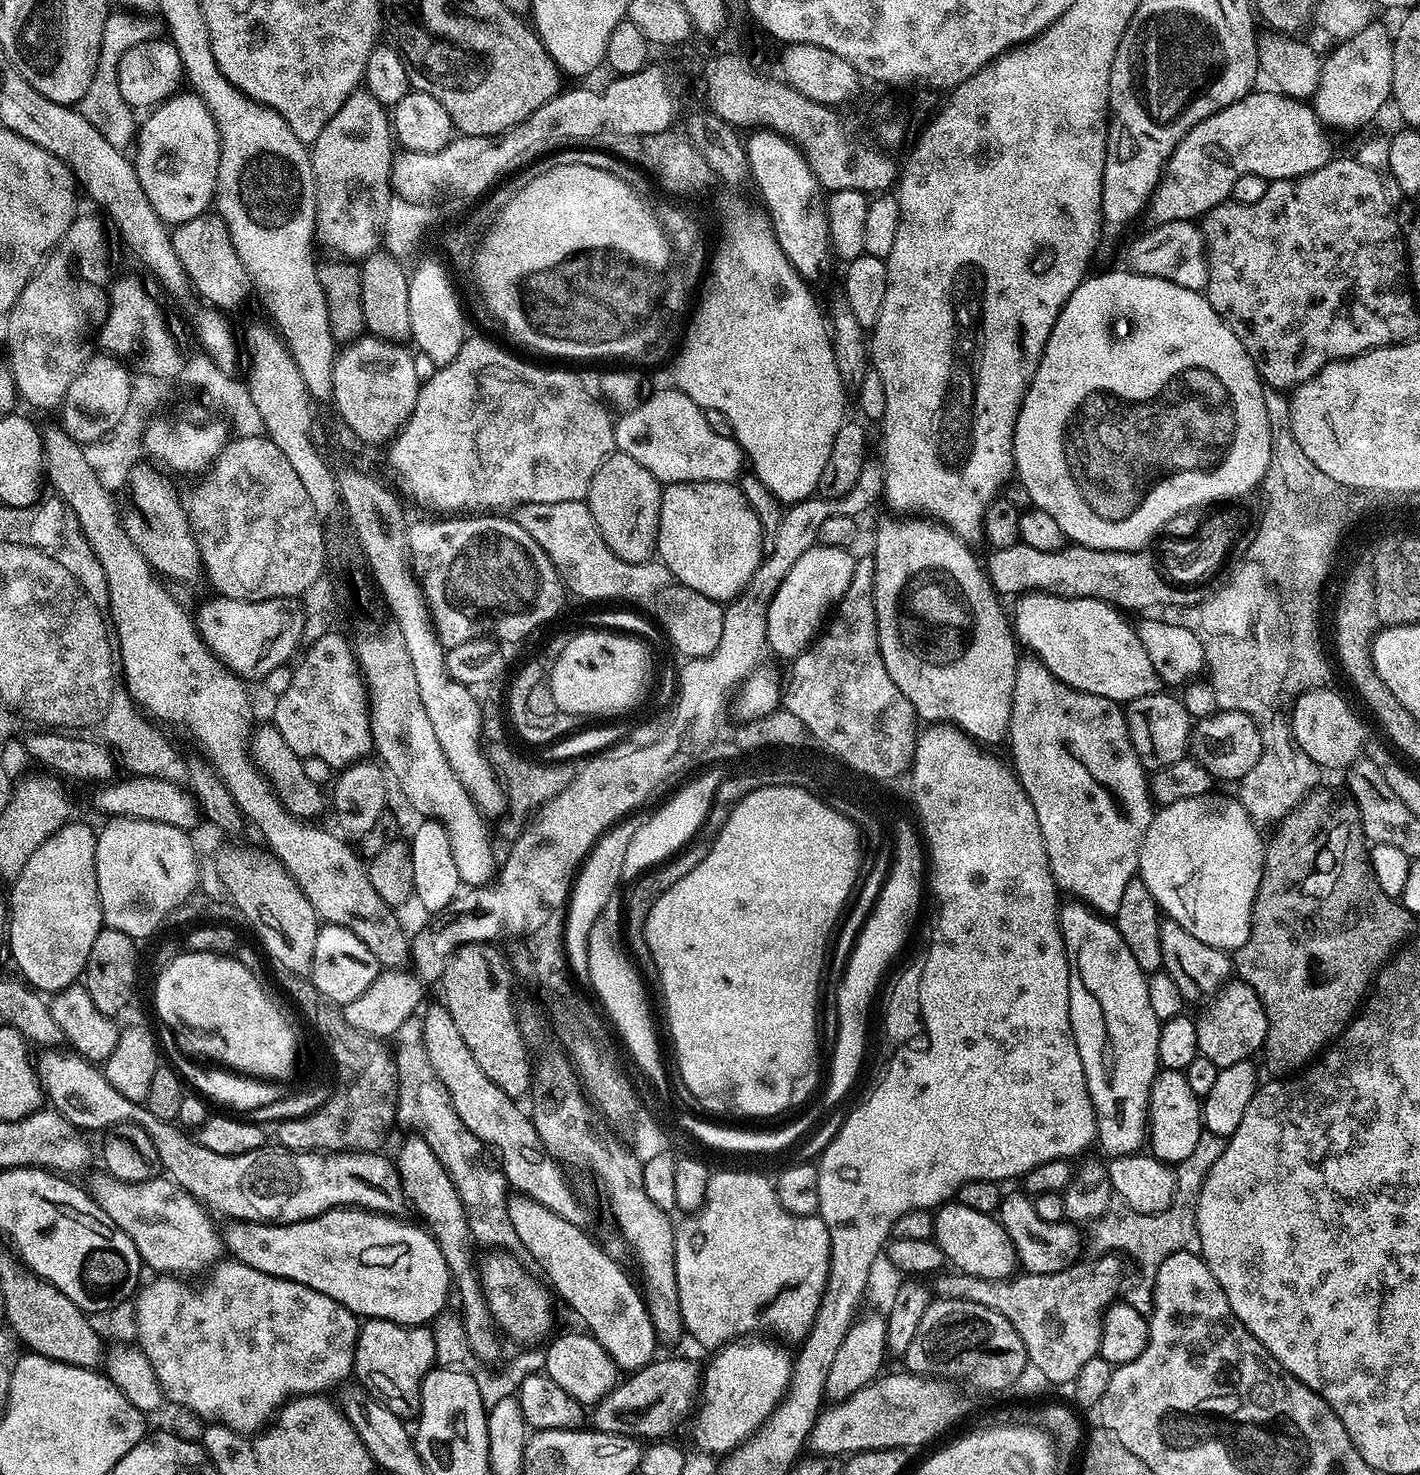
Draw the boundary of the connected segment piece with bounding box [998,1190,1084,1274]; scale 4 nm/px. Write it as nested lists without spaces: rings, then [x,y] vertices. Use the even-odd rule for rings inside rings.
[[[1017,1190],[1003,1197],[1000,1202],[998,1219],[1016,1251],[1019,1267],[1025,1273],[1058,1274],[1071,1264],[1081,1259],[1080,1247],[1084,1240],[1075,1223],[1059,1220],[1058,1222],[1042,1222],[1038,1218],[1038,1210],[1034,1210],[1032,1200],[1023,1191]]]

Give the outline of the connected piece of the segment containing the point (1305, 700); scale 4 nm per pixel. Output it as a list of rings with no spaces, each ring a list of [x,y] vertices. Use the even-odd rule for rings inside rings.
[[[1314,688],[1295,700],[1290,711],[1291,734],[1300,751],[1305,752],[1322,770],[1347,769],[1361,759],[1364,748],[1364,724],[1356,712],[1332,688]]]

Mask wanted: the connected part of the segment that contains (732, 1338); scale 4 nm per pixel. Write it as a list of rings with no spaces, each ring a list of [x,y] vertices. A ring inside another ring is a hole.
[[[713,1171],[708,1178],[704,1206],[695,1219],[688,1218],[684,1225],[676,1228],[676,1281],[678,1282],[678,1302],[680,1313],[684,1319],[685,1333],[693,1336],[704,1348],[719,1350],[726,1344],[739,1341],[741,1338],[752,1338],[755,1332],[773,1332],[784,1340],[803,1341],[816,1317],[816,1311],[823,1298],[824,1287],[828,1282],[828,1266],[830,1263],[830,1234],[826,1230],[819,1215],[795,1216],[776,1201],[776,1190],[771,1179],[759,1176],[756,1172],[716,1172]]]

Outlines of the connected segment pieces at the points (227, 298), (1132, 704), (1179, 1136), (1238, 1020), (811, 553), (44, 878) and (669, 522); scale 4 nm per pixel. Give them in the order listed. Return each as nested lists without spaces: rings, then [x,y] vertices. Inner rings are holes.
[[[212,210],[203,212],[198,218],[190,218],[190,222],[175,225],[171,233],[174,254],[178,254],[178,262],[182,262],[182,270],[186,270],[197,297],[202,296],[211,307],[229,310],[238,307],[248,292],[250,296],[246,266],[242,266],[230,230],[219,214]]]
[[[1167,691],[1151,692],[1142,698],[1127,701],[1126,715],[1128,733],[1140,764],[1145,770],[1165,768],[1185,759],[1190,748],[1194,727],[1193,717],[1188,717],[1188,708],[1176,696],[1167,696]]]
[[[1160,1068],[1150,1086],[1148,1139],[1151,1155],[1164,1164],[1181,1164],[1194,1151],[1202,1131],[1202,1100],[1190,1090],[1183,1072]],[[1152,1144],[1152,1148],[1151,1148]]]
[[[1232,978],[1208,1002],[1209,1004],[1204,1008],[1204,1013],[1198,1016],[1196,1020],[1200,1055],[1210,1058],[1210,1062],[1214,1062],[1214,1066],[1218,1069],[1234,1066],[1234,1062],[1242,1062],[1243,1060],[1255,1057],[1255,1052],[1257,1055],[1263,1049],[1264,1040],[1268,1037],[1268,1019],[1266,1018],[1264,1007],[1258,998],[1258,994],[1249,984],[1244,983],[1243,980]]]
[[[817,543],[802,553],[789,573],[782,578],[782,584],[769,603],[767,647],[780,656],[795,658],[806,651],[825,627],[830,613],[840,603],[842,594],[854,578],[857,557],[847,548],[835,548]]]
[[[88,824],[62,825],[30,854],[30,862],[15,877],[12,897],[7,897],[6,939],[12,960],[25,977],[20,976],[40,994],[55,994],[83,977],[90,946],[105,927],[96,877],[96,838]]]
[[[686,482],[670,484],[660,494],[660,521],[655,555],[659,563],[668,568],[669,577],[675,583],[684,584],[706,598],[731,602],[751,582],[752,575],[758,570],[766,556],[766,537],[758,522],[758,514],[746,502],[739,486],[732,482]]]

